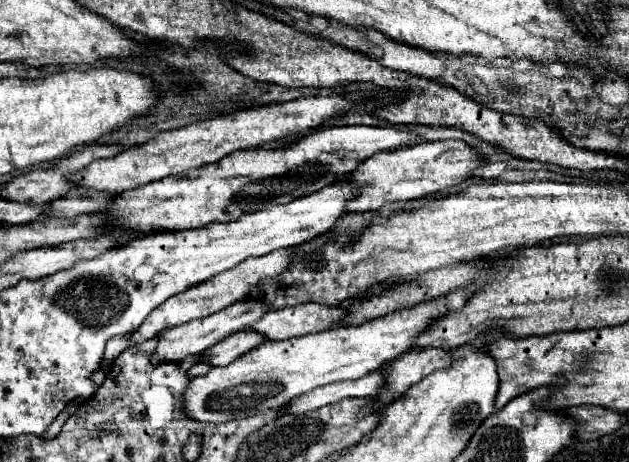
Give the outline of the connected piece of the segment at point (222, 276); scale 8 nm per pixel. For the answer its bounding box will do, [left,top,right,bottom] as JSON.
[104,248,296,364]

